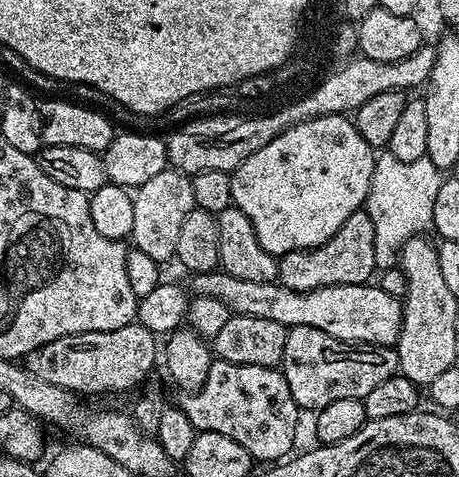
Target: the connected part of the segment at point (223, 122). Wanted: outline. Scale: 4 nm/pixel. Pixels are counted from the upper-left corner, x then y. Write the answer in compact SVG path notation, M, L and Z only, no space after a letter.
M424 45L412 53L412 57L404 57L404 61L389 63L388 61L372 61L361 57L351 58L344 64L339 71L334 71L315 91L307 93L303 99L298 99L295 103L290 103L287 107L282 107L279 111L274 111L271 115L250 115L245 113L229 113L227 115L216 115L209 120L206 135L202 131L190 131L194 129L178 129L166 139L166 158L169 166L175 171L182 171L188 176L194 176L196 173L204 173L208 169L220 169L221 171L233 172L235 167L240 166L245 159L252 157L256 149L264 149L268 141L276 138L281 131L292 126L294 123L303 123L305 119L315 119L321 115L346 115L357 111L364 101L372 101L379 93L388 93L389 91L409 92L409 87L421 88L429 83L432 65L436 65L436 50L433 46Z

